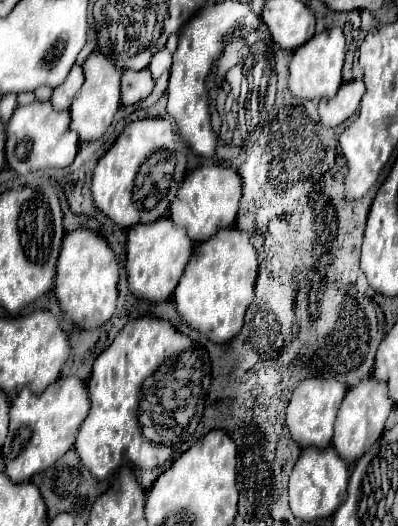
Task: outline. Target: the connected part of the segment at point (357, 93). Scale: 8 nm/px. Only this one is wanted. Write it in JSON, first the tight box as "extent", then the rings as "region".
{"extent":[319,80,365,128],"region":[[[361,80],[341,84],[339,92],[333,98],[323,98],[319,102],[321,124],[333,128],[333,126],[339,126],[341,122],[345,122],[349,116],[353,116],[355,110],[359,108],[363,92],[365,92],[365,86]]]}

